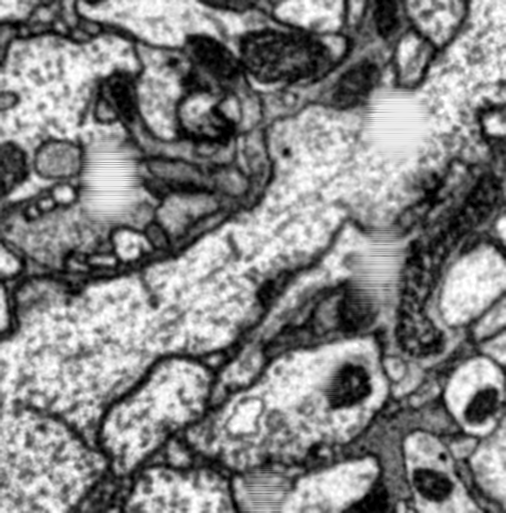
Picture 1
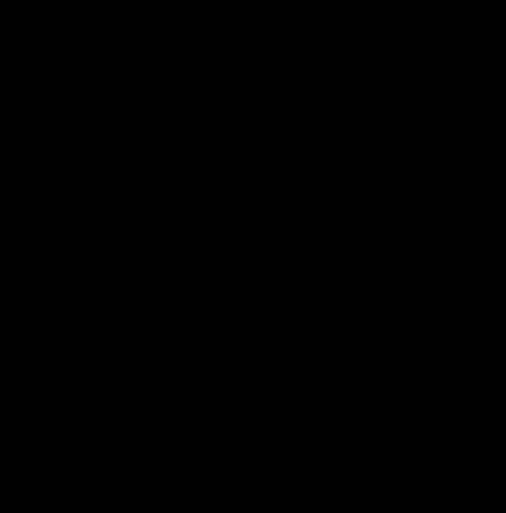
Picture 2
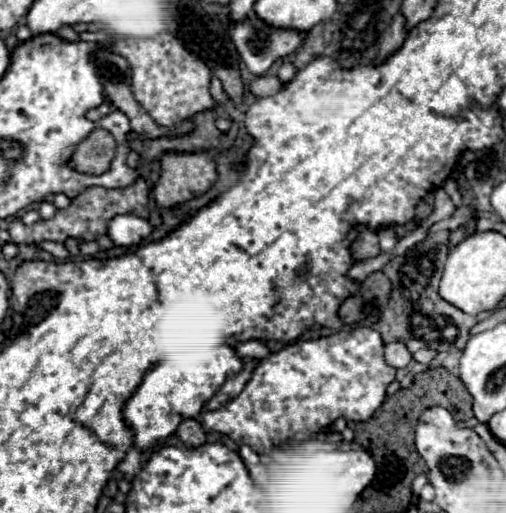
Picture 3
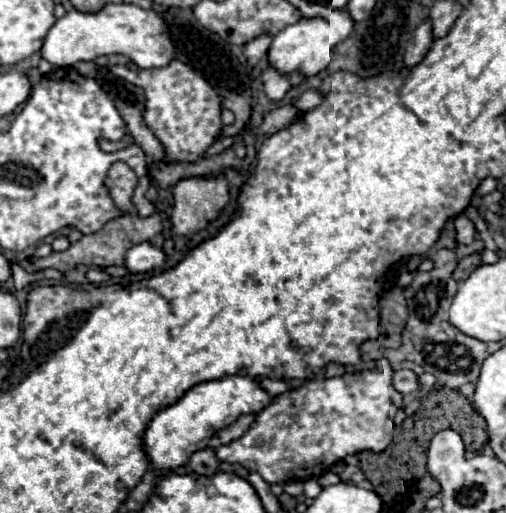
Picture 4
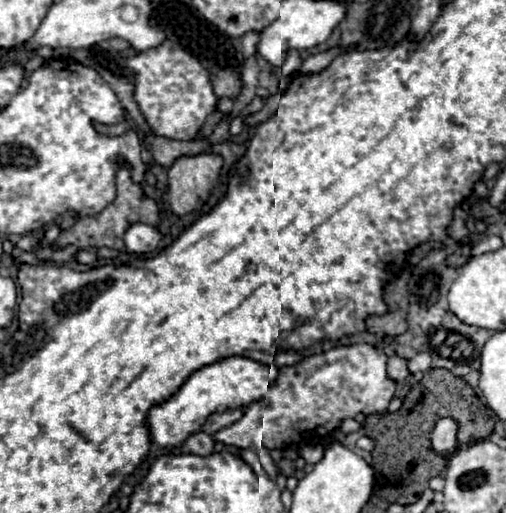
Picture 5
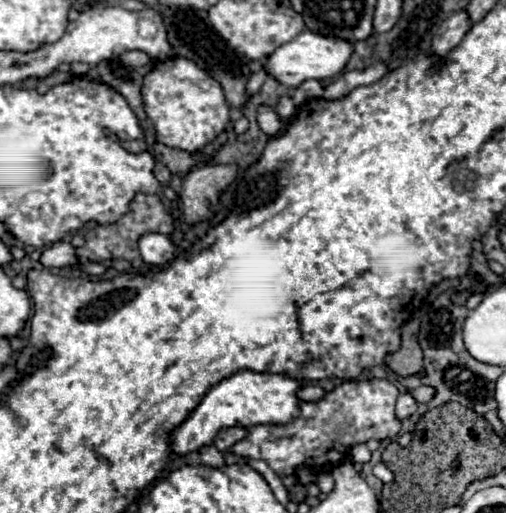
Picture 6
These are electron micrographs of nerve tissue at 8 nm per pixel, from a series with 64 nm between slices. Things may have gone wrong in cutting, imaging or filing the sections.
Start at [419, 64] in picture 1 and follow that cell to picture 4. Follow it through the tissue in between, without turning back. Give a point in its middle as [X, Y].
[444, 15]

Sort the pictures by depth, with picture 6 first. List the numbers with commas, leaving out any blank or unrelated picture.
6, 5, 4, 3, 1

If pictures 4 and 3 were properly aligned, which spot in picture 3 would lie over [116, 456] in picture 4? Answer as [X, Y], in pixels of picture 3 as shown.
[104, 424]

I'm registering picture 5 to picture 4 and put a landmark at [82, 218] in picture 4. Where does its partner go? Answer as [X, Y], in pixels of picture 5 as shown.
[80, 203]

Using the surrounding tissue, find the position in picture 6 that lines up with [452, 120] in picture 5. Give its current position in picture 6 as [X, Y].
[467, 154]

